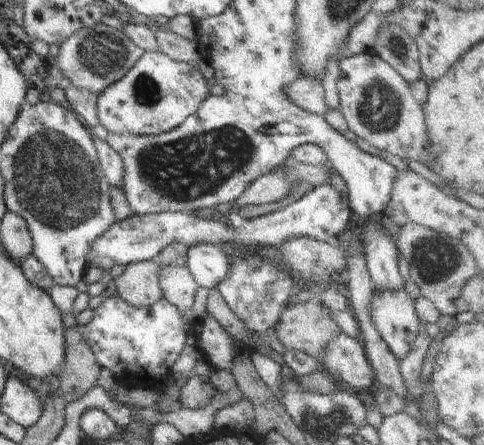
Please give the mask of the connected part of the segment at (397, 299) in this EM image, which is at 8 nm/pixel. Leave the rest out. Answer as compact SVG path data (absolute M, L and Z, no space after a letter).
M382 291L372 295L371 319L389 351L403 360L411 350L421 330L414 310L414 300L403 291Z

